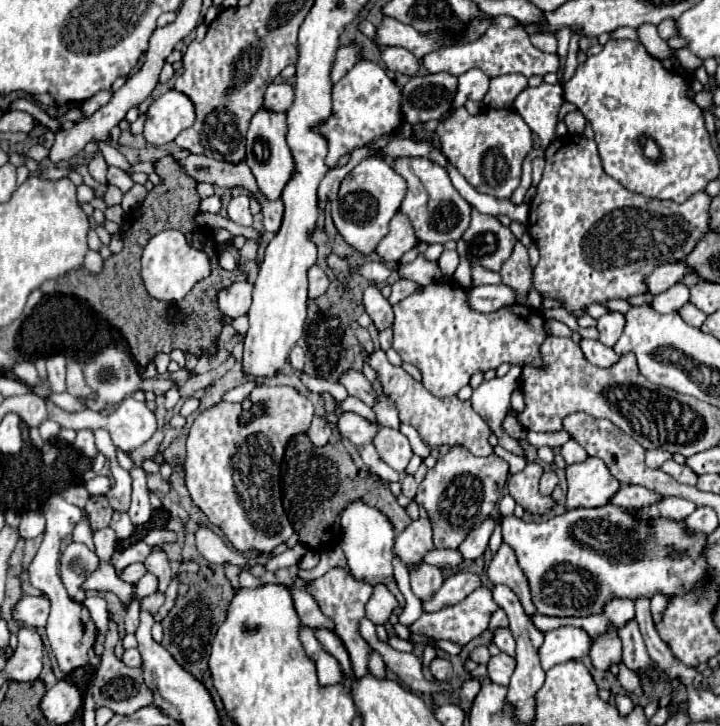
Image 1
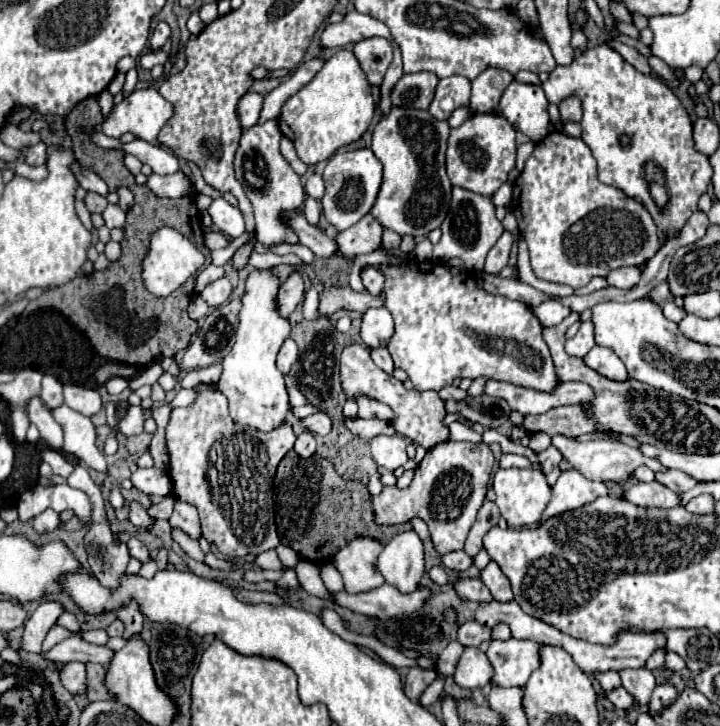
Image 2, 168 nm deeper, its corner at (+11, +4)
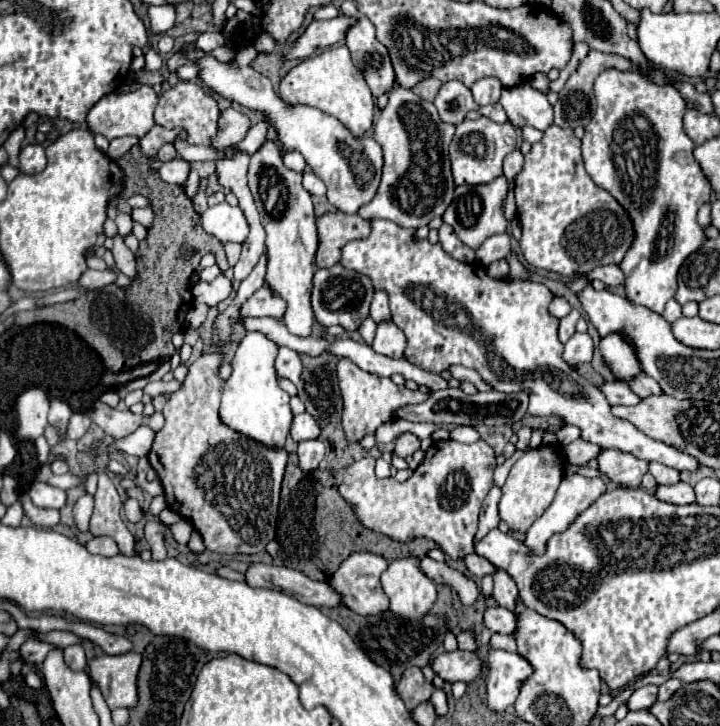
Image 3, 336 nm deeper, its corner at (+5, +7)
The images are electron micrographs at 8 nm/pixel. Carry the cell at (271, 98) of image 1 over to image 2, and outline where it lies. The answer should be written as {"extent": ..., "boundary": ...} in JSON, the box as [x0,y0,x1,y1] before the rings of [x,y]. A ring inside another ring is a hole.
{"extent":[236,93,264,129],"boundary":[[[246,93],[246,95],[240,99],[240,103],[238,103],[238,107],[236,107],[236,115],[238,115],[238,119],[240,119],[240,127],[242,127],[242,129],[248,129],[248,127],[256,125],[258,117],[260,117],[262,101],[264,101],[264,99],[262,99],[262,95],[258,95],[258,93]]]}

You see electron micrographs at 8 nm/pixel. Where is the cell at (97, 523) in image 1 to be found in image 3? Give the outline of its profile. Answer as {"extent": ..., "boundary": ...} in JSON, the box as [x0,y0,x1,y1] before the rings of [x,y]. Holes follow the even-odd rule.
{"extent":[28,482,68,510],"boundary":[[[34,482],[28,494],[30,494],[30,500],[38,508],[56,508],[56,510],[62,510],[66,506],[66,502],[68,502],[66,490],[50,486],[46,482]]]}

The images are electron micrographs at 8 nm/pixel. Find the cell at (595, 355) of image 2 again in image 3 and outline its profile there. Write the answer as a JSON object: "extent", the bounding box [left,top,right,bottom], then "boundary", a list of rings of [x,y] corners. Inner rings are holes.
{"extent":[626,372,662,398],"boundary":[[[640,372],[638,376],[634,376],[634,380],[628,380],[626,384],[628,384],[630,390],[632,390],[634,394],[638,394],[640,398],[650,396],[650,394],[660,394],[660,392],[662,392],[660,386],[658,386],[658,382],[656,382],[654,378],[650,378],[648,374],[644,374],[644,372]]]}

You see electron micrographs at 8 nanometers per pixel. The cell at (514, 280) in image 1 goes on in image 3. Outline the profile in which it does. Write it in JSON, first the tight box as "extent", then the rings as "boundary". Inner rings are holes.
{"extent":[476,234,510,266],"boundary":[[[494,234],[490,236],[476,252],[476,258],[478,262],[482,262],[484,266],[488,266],[490,262],[496,262],[496,260],[502,260],[510,254],[510,236],[508,234]]]}

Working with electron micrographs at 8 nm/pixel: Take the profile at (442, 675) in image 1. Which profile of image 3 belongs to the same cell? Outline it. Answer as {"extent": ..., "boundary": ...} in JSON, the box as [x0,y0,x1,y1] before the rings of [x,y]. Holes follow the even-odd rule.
{"extent":[396,668,434,710],"boundary":[[[406,668],[402,680],[396,686],[396,692],[404,700],[406,708],[414,710],[420,702],[430,700],[432,692],[434,692],[434,686],[432,686],[432,682],[428,682],[424,678],[420,668]]]}

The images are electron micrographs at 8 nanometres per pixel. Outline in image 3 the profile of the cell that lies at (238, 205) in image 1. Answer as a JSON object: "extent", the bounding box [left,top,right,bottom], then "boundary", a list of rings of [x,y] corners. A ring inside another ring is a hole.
{"extent":[202,202,250,242],"boundary":[[[228,202],[210,206],[202,214],[202,226],[208,234],[216,236],[220,242],[244,242],[250,226],[246,224],[244,212],[240,206],[230,206]]]}

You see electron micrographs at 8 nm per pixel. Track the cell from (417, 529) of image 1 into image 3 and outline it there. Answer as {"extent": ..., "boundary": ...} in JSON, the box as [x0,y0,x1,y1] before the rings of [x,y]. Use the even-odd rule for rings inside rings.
{"extent":[382,556,436,618],"boundary":[[[418,556],[390,560],[382,586],[390,598],[390,610],[402,618],[424,616],[436,600],[436,584],[422,572]]]}

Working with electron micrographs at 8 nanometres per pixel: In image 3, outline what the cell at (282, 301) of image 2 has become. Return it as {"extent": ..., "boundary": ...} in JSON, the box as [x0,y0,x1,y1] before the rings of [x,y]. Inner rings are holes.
{"extent":[242,286,286,320],"boundary":[[[262,286],[252,298],[248,298],[248,302],[242,306],[242,316],[268,316],[268,318],[276,318],[282,320],[286,312],[286,300],[282,300],[282,296],[278,296],[272,288]]]}

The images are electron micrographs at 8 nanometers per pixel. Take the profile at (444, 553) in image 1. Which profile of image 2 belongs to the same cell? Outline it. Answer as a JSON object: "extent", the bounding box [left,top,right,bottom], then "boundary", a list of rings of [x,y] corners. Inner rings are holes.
{"extent":[442,551,474,571],"boundary":[[[452,551],[448,555],[442,555],[442,563],[444,563],[444,567],[454,569],[454,571],[466,571],[474,563],[474,559],[470,555],[466,555],[464,551]]]}

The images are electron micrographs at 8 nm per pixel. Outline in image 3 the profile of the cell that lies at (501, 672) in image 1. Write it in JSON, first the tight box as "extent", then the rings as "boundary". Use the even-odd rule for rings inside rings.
{"extent":[432,650,484,682],"boundary":[[[454,650],[454,652],[440,654],[432,662],[432,668],[446,682],[458,682],[458,680],[472,682],[472,680],[480,678],[480,674],[484,670],[484,662],[476,652]]]}

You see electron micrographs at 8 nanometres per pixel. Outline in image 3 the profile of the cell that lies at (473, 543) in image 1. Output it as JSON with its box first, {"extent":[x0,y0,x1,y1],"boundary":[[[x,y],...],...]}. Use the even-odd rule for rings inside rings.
{"extent":[476,486,502,540],"boundary":[[[494,486],[494,488],[488,492],[488,496],[486,496],[484,504],[482,504],[480,528],[478,528],[478,532],[476,532],[476,540],[482,540],[482,536],[486,536],[492,528],[496,528],[496,526],[500,524],[500,516],[498,516],[500,496],[502,496],[502,492],[500,492],[498,486]]]}

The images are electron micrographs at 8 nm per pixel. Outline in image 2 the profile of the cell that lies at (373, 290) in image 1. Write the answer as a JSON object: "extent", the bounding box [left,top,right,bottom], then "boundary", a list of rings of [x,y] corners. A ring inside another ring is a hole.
{"extent":[362,307,394,349],"boundary":[[[386,307],[368,309],[362,317],[362,341],[368,349],[386,347],[394,335],[394,319]]]}

